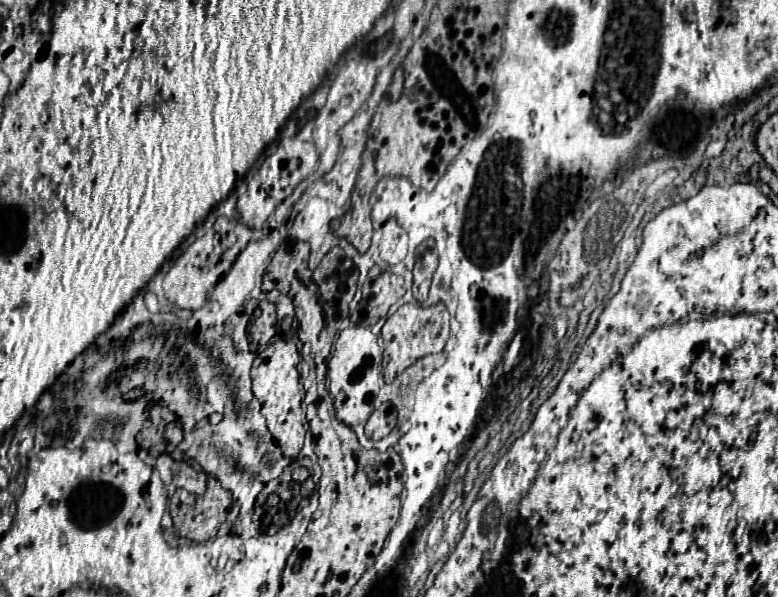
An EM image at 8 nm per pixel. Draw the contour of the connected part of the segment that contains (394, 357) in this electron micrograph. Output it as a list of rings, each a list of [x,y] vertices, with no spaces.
[[[437,302],[429,308],[417,306],[417,304],[403,304],[393,316],[387,318],[385,326],[381,328],[383,338],[383,378],[385,382],[393,382],[399,372],[403,372],[407,366],[411,366],[415,360],[443,352],[445,342],[449,338],[449,320],[451,314],[443,302]]]

